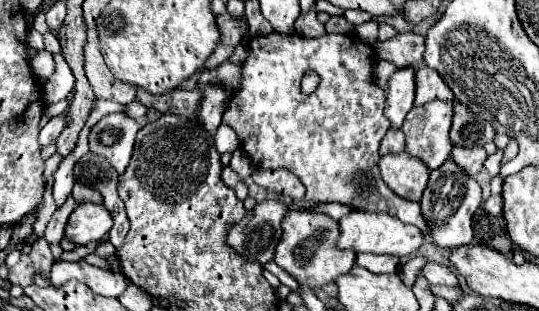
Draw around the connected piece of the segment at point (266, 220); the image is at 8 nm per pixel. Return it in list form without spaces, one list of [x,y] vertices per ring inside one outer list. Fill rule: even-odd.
[[[262,201],[252,211],[244,215],[242,221],[234,223],[226,233],[226,245],[232,247],[242,259],[258,261],[260,265],[268,263],[274,257],[274,247],[282,237],[282,215],[286,215],[288,207],[278,201]]]

